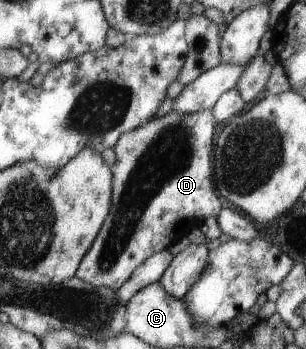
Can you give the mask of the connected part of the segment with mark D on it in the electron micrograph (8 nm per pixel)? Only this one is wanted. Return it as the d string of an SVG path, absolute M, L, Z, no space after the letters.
M211 109L199 111L193 115L184 115L182 112L172 110L165 116L160 118L153 117L147 124L135 130L127 131L120 136L119 142L113 147L116 154L116 161L111 168L114 173L112 178L112 208L111 211L109 211L108 218L105 219L101 225L99 234L95 237L91 248L89 248L87 254L83 256L83 260L80 262L80 268L76 272L75 277L85 281L87 284L96 287L107 287L116 291L135 274L136 268L139 267L141 263L144 263L145 260L167 249L173 242L177 242L179 238L185 236L191 229L200 228L207 217L213 216L213 218L215 218L220 214L221 202L219 202L219 198L215 196L213 182L211 182L211 174L215 174L214 164L211 164L211 156L209 156L209 154L211 154L211 148L213 148L213 136L215 136L215 119L216 117L213 116Z

